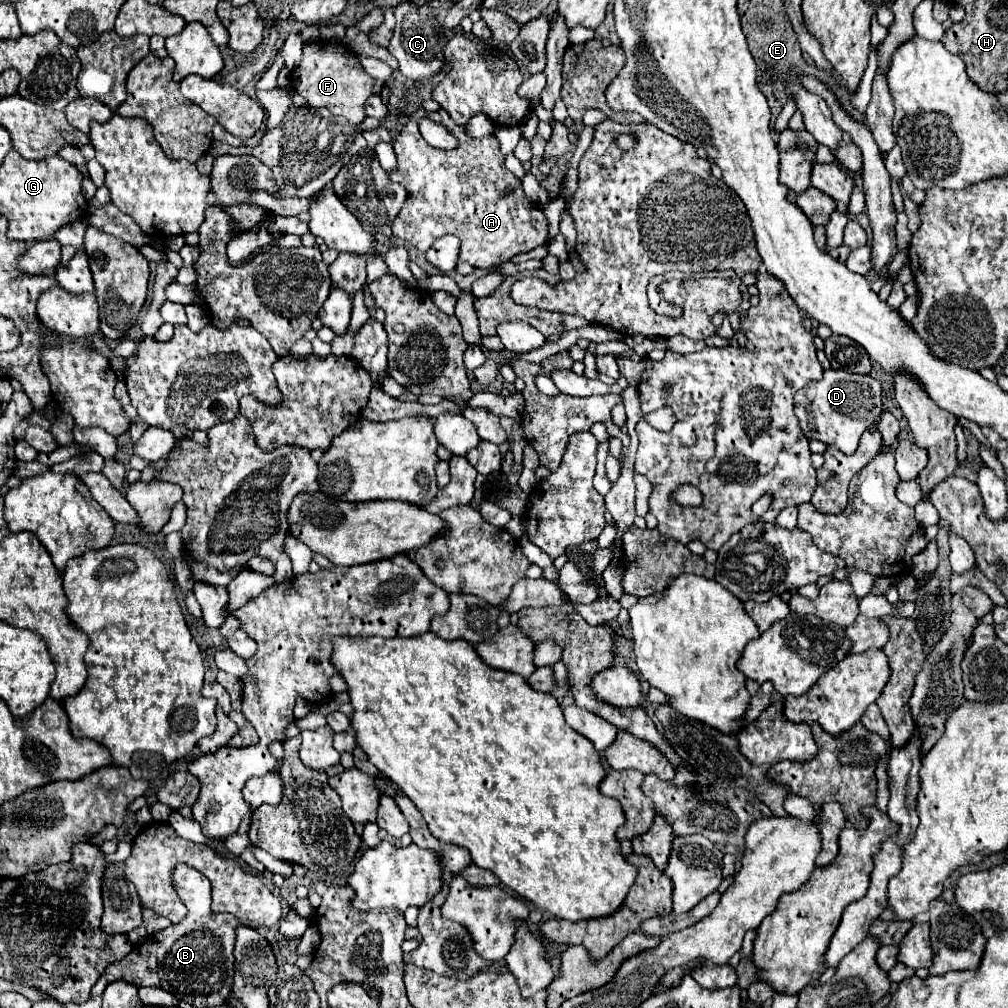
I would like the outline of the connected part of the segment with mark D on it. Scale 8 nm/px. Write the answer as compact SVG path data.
M828 369L818 383L810 383L810 387L796 391L794 413L800 419L806 437L834 445L842 453L852 455L862 433L874 427L882 417L882 385L870 375L852 375Z

